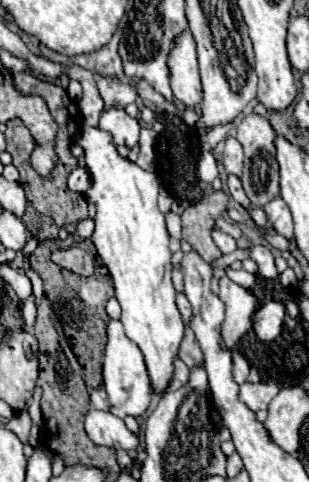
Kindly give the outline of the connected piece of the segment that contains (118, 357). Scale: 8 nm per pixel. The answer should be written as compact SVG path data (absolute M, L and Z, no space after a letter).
M109 320L107 336L109 336L109 342L107 342L105 360L103 360L103 388L109 396L109 412L117 418L125 418L125 416L139 418L147 410L153 396L141 350L125 336L123 326L117 320Z

